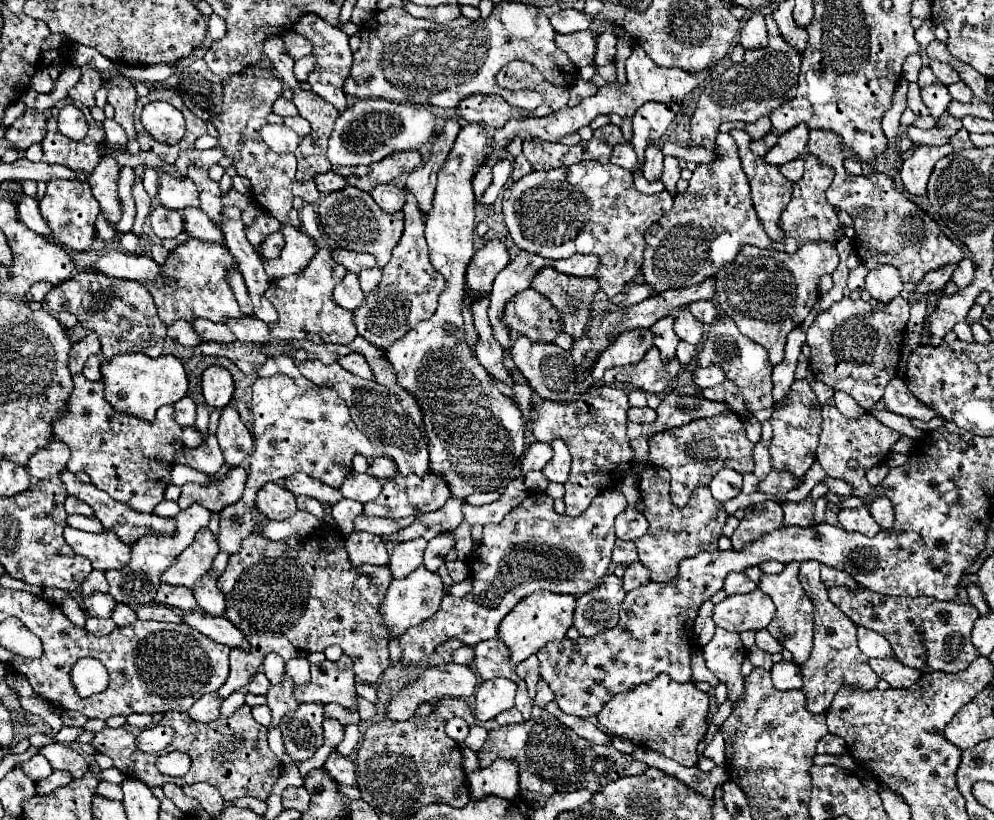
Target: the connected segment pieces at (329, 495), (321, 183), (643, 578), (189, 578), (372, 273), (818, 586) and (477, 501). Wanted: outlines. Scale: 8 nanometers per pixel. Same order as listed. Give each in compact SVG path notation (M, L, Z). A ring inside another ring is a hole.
M298 472L290 478L286 478L284 486L294 494L312 496L312 498L324 502L324 504L330 504L330 506L334 506L336 502L340 502L344 498L338 488L332 488L332 486L320 482L320 480L314 480L312 476L306 476L304 472Z
M332 170L326 172L326 174L316 174L314 182L316 182L316 188L318 188L322 194L328 194L328 192L334 192L334 190L342 190L342 188L348 186L346 178L334 174Z
M634 562L634 564L630 564L626 568L626 574L624 574L622 582L624 582L624 590L630 592L630 590L634 590L638 586L648 584L650 582L650 572L646 572L646 568L640 562Z
M200 528L194 542L176 556L174 564L162 574L162 582L170 586L194 588L194 584L210 570L214 556L218 554L218 544L210 528Z
M366 268L358 274L358 278L360 278L360 286L362 286L364 294L368 294L378 288L380 278L382 278L382 270L380 268Z
M806 560L800 564L800 582L806 592L806 596L814 602L816 606L816 616L814 616L814 648L810 652L810 658L800 666L802 670L802 692L806 694L806 706L812 714L822 714L830 708L830 702L834 700L834 694L844 686L860 686L864 690L876 688L878 676L868 664L868 658L860 652L858 642L856 642L856 624L838 610L828 598L826 586L820 580L820 564L816 560Z
M498 492L476 493L466 498L466 502L474 506L482 506L498 500L500 496Z

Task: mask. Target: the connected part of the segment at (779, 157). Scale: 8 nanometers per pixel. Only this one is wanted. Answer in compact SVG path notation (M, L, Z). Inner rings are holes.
M798 124L796 128L790 128L790 132L780 134L778 146L768 150L764 160L768 164L780 166L780 164L786 164L794 158L800 158L806 150L806 144L808 144L808 132L810 132L810 128L806 124Z

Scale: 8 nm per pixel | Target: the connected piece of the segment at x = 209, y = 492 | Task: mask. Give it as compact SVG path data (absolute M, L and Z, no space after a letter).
M236 466L236 468L230 468L220 482L212 482L208 486L184 484L182 494L178 498L178 506L186 510L190 504L200 502L208 510L220 512L224 504L234 504L242 498L244 484L246 484L246 470L242 466Z

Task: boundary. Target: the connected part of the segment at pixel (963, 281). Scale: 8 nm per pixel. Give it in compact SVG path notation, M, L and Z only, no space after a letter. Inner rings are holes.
M964 258L964 260L956 266L956 270L954 270L954 274L952 274L952 280L956 282L958 288L966 288L968 284L972 284L974 272L976 272L974 262L972 262L970 258Z

